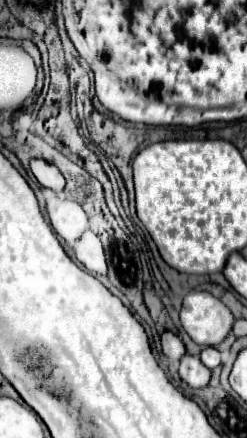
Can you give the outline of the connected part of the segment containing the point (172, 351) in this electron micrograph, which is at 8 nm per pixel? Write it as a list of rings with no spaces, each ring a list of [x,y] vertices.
[[[164,332],[164,334],[162,334],[162,352],[164,352],[164,356],[166,356],[170,362],[178,364],[180,358],[186,354],[186,348],[184,348],[182,340],[180,340],[176,334]]]

